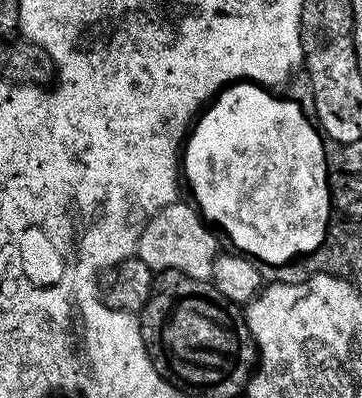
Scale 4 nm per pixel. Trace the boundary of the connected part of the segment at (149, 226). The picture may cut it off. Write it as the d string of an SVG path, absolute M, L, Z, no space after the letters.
M182 201L170 203L146 220L143 231L139 234L138 258L155 273L167 271L163 273L178 273L187 276L188 279L210 280L217 260L215 235L210 231L210 226L203 226L207 225L194 206L186 207Z

